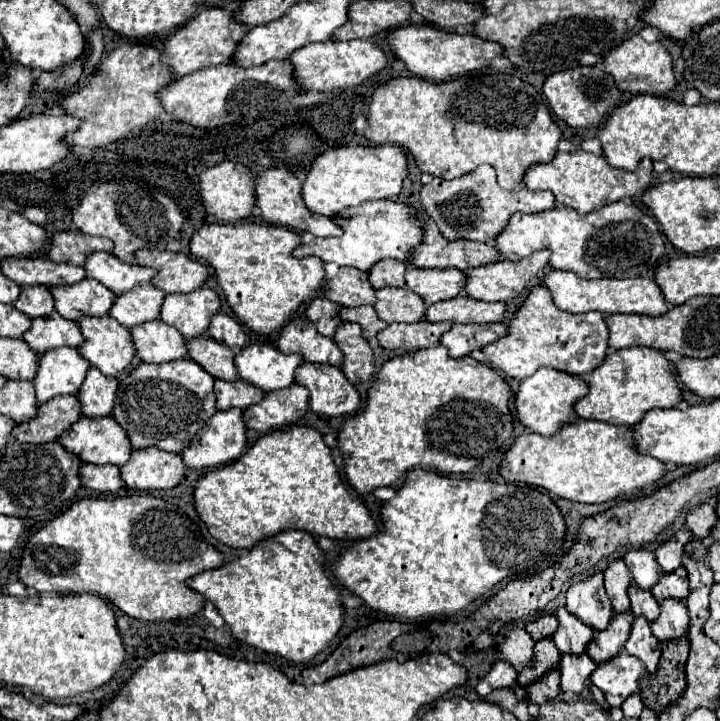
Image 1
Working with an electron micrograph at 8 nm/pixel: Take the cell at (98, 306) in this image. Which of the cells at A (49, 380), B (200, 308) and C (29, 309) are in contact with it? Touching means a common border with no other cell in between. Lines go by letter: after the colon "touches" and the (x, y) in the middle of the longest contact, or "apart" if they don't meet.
A: apart
B: apart
C: touches (53, 299)

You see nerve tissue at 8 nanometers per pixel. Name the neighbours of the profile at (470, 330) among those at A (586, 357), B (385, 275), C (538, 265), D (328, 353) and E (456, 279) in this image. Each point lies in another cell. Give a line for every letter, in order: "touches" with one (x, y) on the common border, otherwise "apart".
A: touches (499, 338)
B: apart
C: apart
D: apart
E: apart

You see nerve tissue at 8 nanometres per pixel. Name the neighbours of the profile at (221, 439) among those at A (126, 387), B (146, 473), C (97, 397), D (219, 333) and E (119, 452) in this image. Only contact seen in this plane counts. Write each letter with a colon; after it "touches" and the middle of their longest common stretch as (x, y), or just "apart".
A: touches (197, 432)
B: touches (183, 461)
C: apart
D: apart
E: apart

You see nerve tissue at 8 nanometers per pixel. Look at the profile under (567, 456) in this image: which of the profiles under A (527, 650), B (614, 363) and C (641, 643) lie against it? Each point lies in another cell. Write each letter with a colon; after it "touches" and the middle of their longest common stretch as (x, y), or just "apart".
A: apart
B: touches (603, 421)
C: apart

